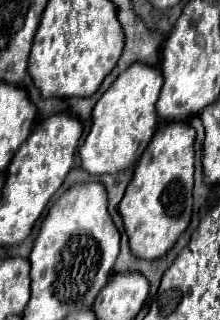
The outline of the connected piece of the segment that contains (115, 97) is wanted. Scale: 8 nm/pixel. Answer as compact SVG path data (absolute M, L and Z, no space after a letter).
M140 62L114 80L92 110L92 128L78 150L82 170L88 174L116 174L132 168L140 160L156 130L158 116L154 102L158 100L160 88L162 72L152 66L142 66Z

